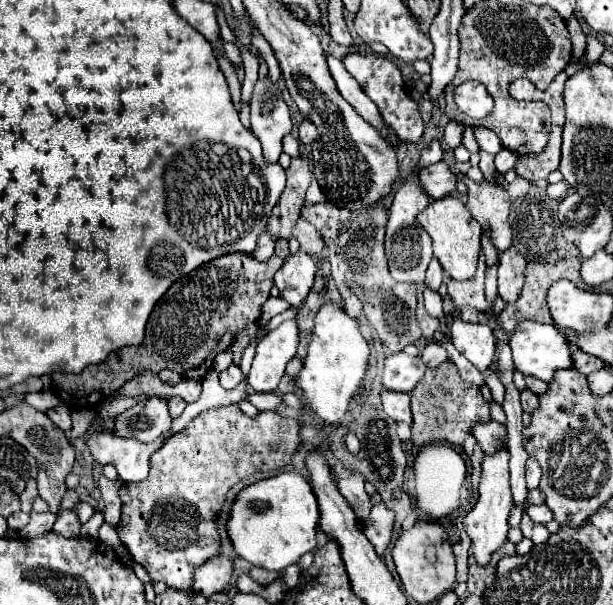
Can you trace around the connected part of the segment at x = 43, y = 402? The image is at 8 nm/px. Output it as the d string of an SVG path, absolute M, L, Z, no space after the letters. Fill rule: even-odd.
M39 391L39 393L27 393L27 395L23 397L23 401L29 403L31 407L35 407L37 411L43 411L43 413L45 413L47 409L51 409L51 407L55 407L55 405L61 403L55 393L43 393L43 391Z

